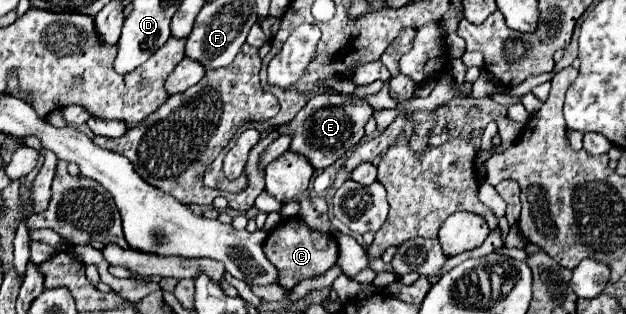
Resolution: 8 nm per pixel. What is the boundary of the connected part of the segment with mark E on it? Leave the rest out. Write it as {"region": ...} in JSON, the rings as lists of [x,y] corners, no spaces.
{"region":[[[319,94],[309,100],[293,122],[279,126],[279,134],[289,134],[293,138],[291,150],[309,158],[315,170],[323,170],[339,160],[347,150],[359,144],[363,138],[363,126],[373,116],[373,108],[357,96],[339,96],[339,94]]]}

